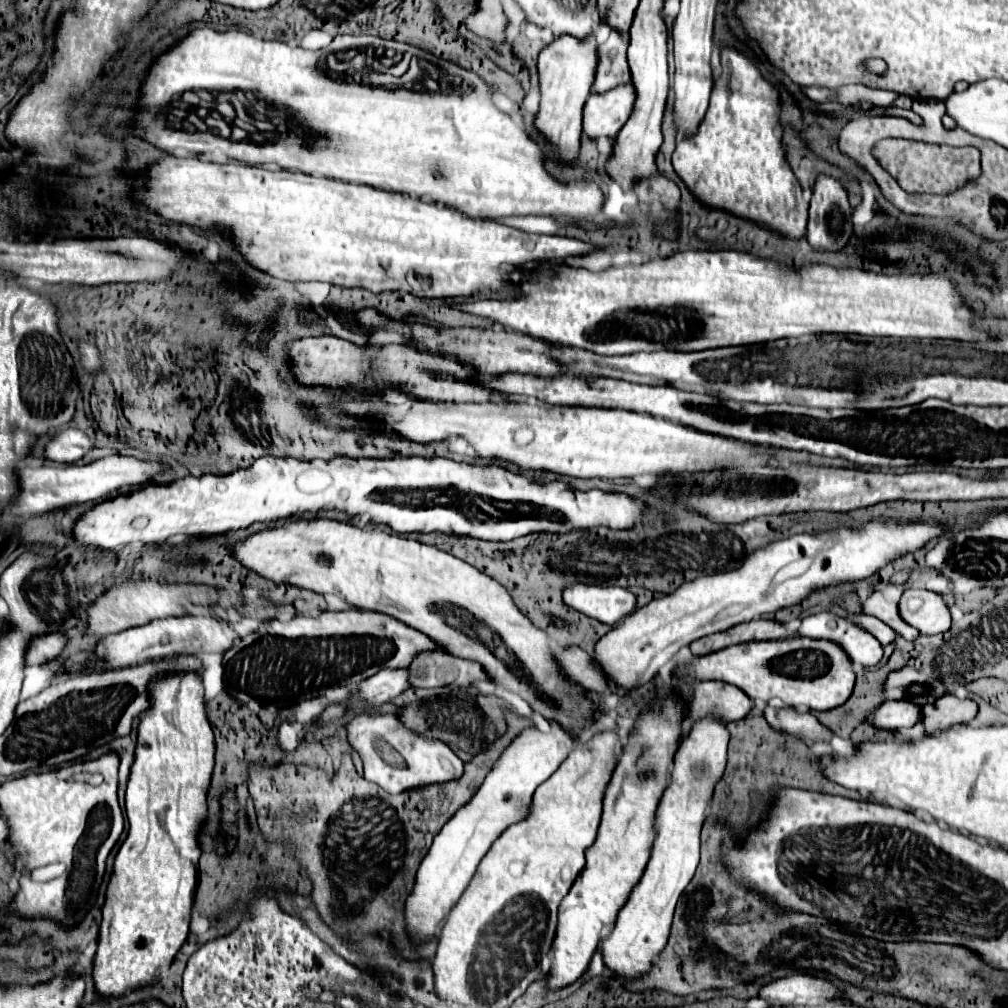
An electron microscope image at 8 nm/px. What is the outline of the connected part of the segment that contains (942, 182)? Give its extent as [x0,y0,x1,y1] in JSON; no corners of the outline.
[871,139,981,195]

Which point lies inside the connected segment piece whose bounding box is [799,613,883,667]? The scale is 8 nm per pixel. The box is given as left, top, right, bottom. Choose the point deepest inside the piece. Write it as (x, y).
(863, 648)

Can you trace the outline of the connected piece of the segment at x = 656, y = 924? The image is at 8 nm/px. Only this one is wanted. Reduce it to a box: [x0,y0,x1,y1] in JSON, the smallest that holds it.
[601,715,727,991]

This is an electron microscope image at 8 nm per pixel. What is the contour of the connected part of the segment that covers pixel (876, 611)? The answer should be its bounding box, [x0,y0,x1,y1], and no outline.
[863,593,919,641]

